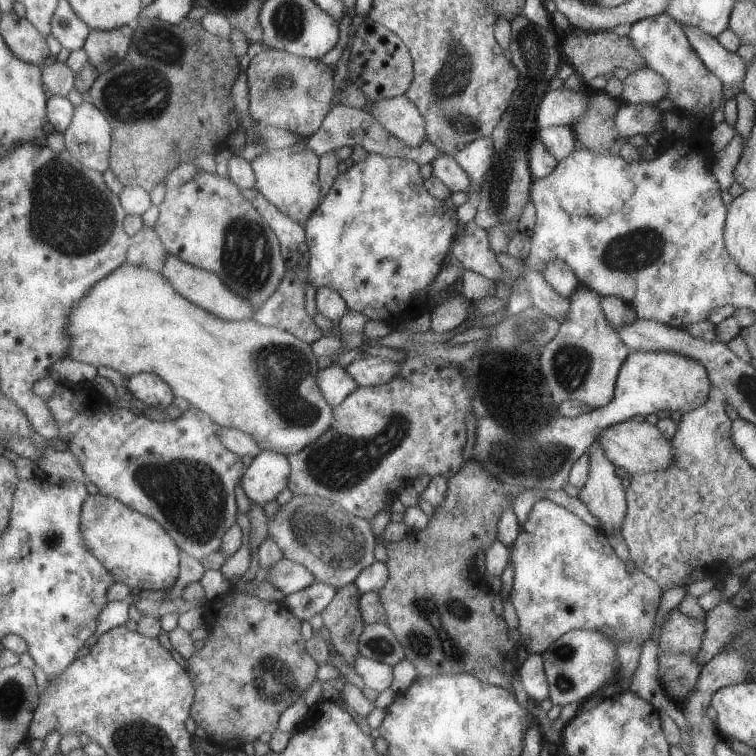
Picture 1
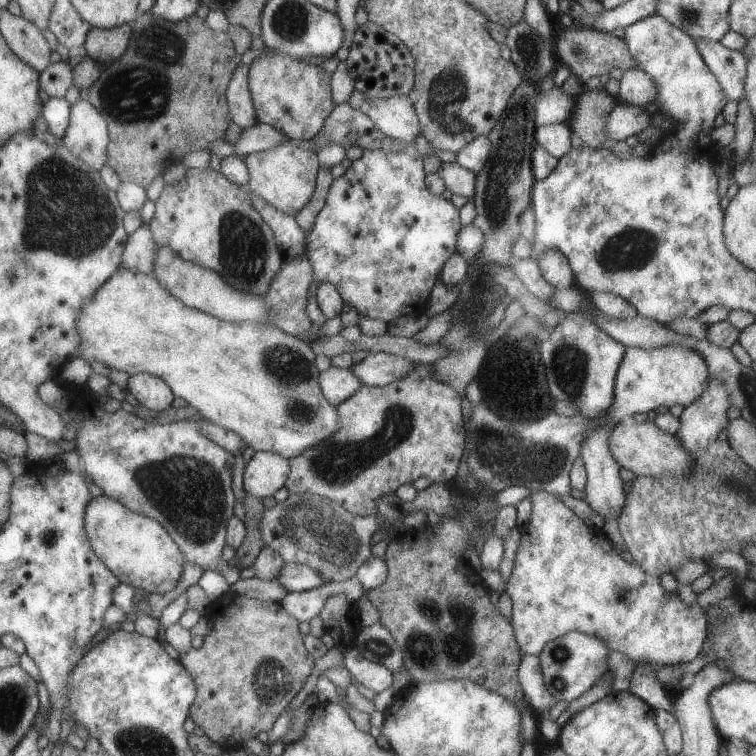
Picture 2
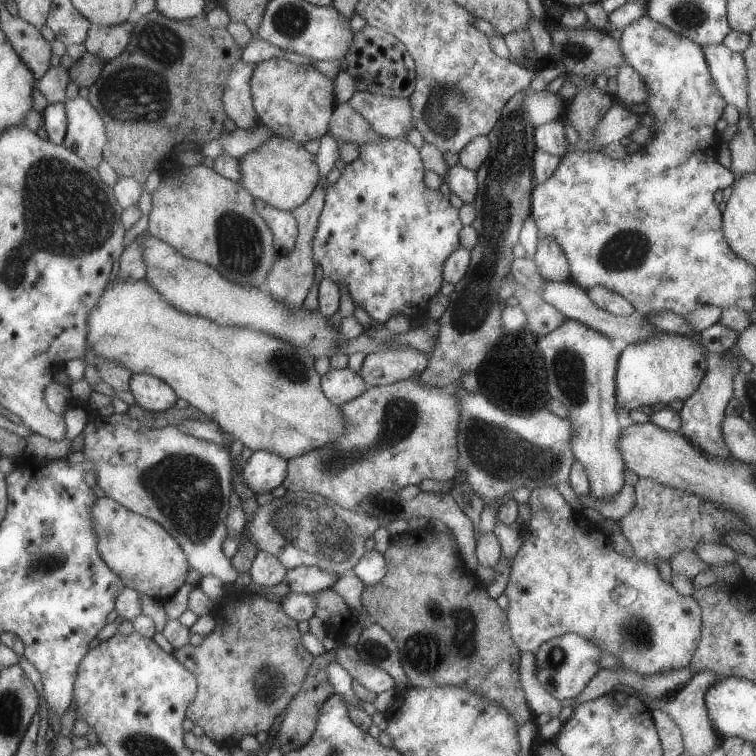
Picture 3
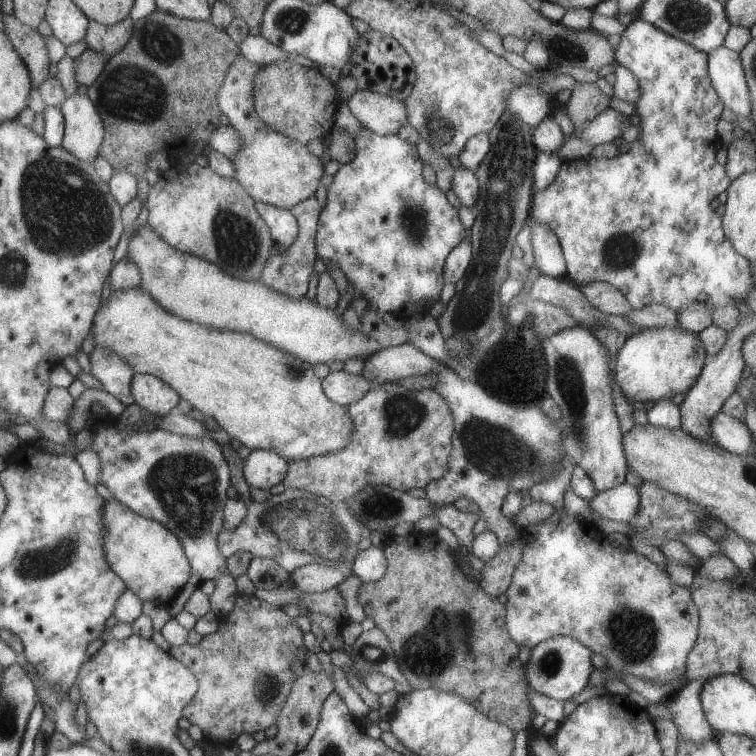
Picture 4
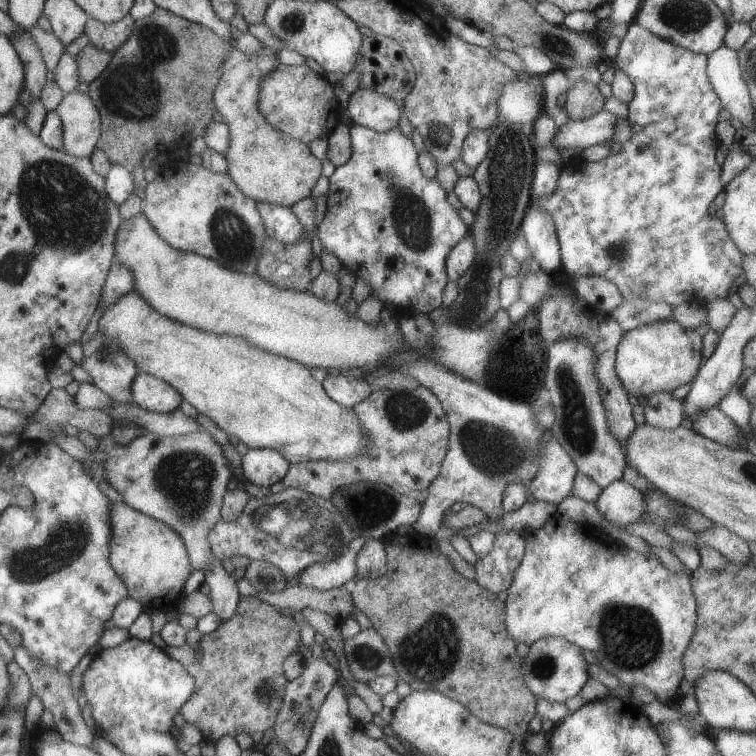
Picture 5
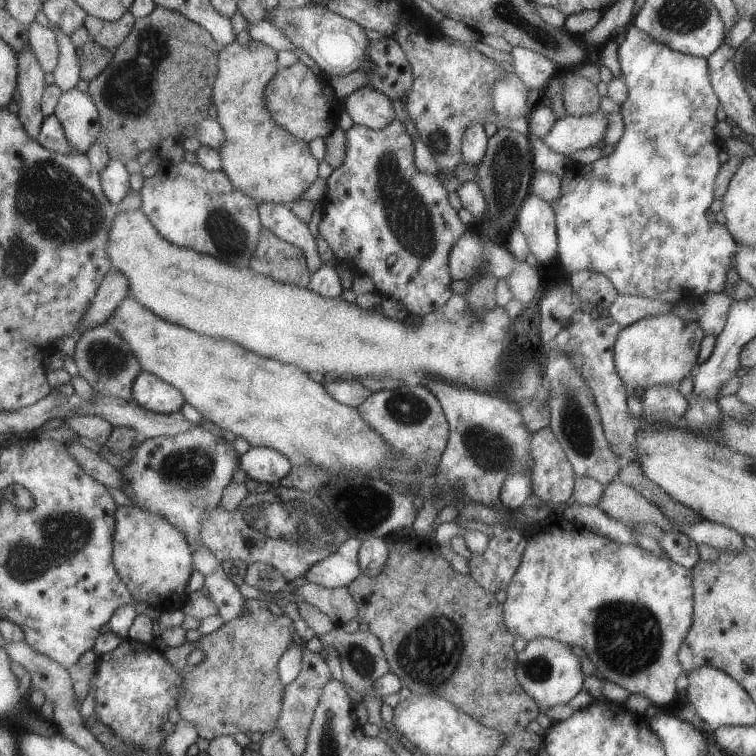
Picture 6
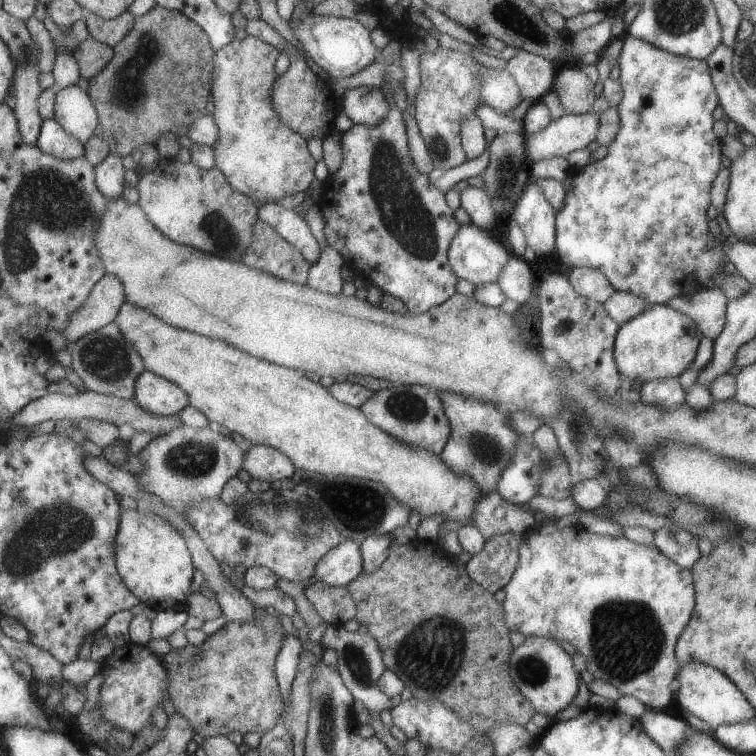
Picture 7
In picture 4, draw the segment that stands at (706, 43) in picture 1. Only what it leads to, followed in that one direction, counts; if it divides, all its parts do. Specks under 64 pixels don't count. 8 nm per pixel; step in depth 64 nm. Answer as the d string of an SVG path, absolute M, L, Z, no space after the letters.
M719 46L707 54L707 65L710 80L730 113L735 118L748 118L751 100L740 53Z

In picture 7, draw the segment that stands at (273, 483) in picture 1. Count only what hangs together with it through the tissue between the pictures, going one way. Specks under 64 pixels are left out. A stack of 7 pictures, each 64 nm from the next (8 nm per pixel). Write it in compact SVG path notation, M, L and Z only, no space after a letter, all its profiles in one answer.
M253 445L245 452L243 469L252 478L271 483L290 479L296 468L281 450L266 445Z

